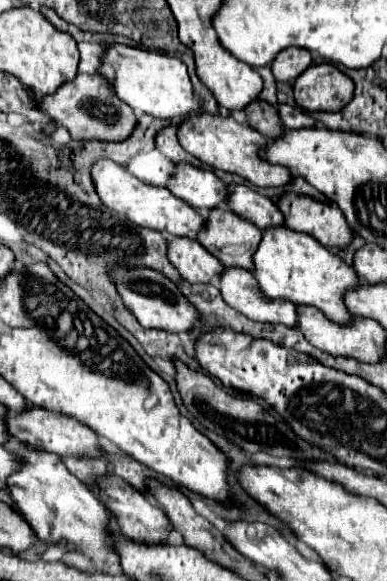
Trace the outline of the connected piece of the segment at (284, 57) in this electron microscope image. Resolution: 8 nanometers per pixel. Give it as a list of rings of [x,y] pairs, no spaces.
[[[283,49],[283,53],[275,57],[271,69],[277,81],[295,81],[311,63],[313,59],[307,49]]]

